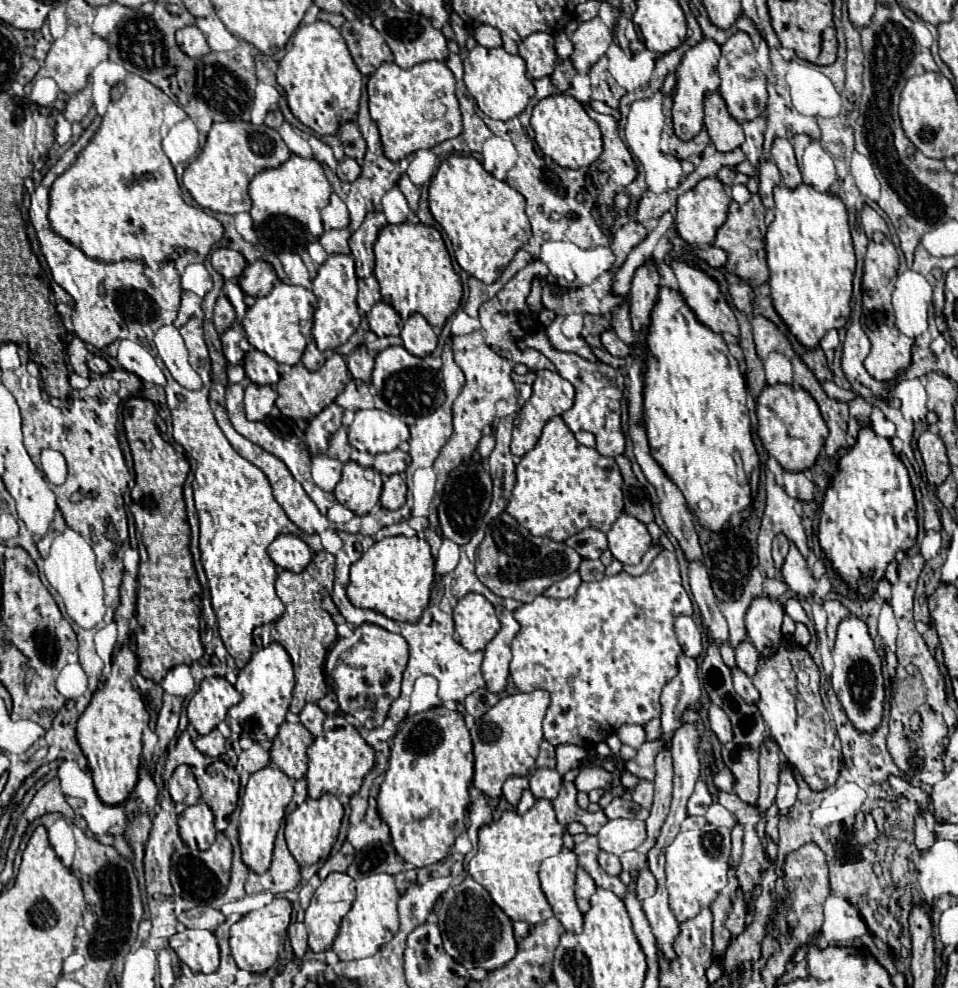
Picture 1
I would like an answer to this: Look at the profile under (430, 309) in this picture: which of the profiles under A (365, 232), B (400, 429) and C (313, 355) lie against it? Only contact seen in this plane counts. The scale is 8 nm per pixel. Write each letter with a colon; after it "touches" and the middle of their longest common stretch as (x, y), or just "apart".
A: touches (373, 248)
B: apart
C: apart

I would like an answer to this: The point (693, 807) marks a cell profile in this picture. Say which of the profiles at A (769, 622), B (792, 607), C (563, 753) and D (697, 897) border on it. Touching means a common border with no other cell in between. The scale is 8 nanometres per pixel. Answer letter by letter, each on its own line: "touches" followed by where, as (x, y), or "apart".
A: apart
B: apart
C: apart
D: touches (695, 815)

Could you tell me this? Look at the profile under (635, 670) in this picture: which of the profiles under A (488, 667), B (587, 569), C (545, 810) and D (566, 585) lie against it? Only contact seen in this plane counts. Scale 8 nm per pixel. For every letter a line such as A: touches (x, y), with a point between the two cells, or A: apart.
A: touches (512, 641)
B: touches (594, 580)
C: apart
D: touches (563, 597)

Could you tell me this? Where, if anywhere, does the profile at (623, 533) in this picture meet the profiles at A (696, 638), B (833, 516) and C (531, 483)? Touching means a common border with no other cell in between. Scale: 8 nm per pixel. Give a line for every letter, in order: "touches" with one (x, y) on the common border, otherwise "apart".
A: apart
B: apart
C: touches (614, 521)

